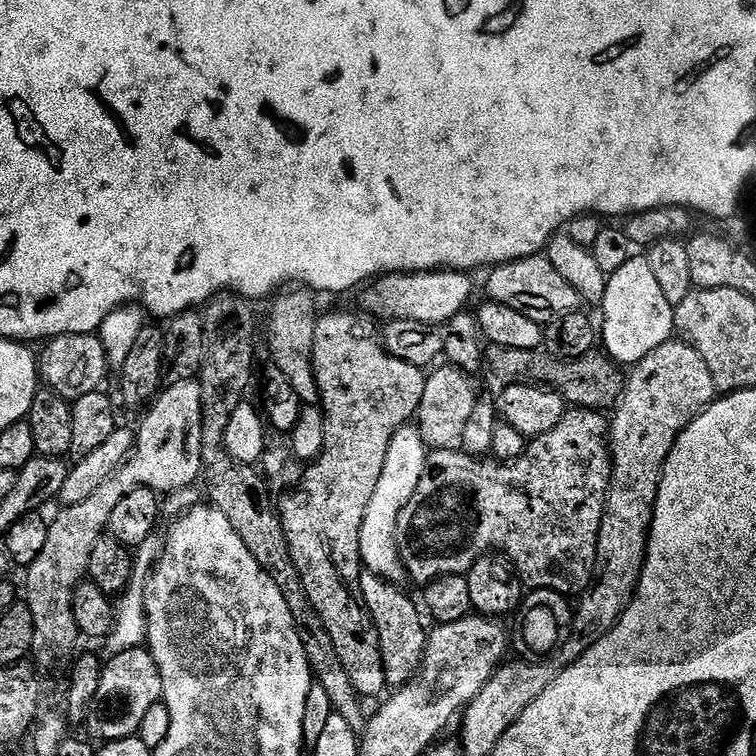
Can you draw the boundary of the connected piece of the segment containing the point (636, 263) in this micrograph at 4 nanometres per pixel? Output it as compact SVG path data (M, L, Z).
M637 254L626 266L611 273L602 301L602 344L607 355L622 366L635 366L644 360L658 346L673 339L677 331L676 310L673 301L668 300L654 272L654 266L647 255Z

